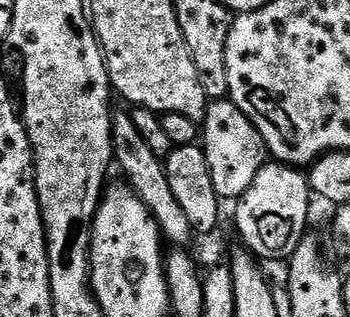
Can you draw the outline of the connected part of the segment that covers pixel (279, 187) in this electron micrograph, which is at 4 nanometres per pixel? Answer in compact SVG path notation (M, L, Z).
M280 162L265 163L259 170L259 174L255 174L255 182L251 182L251 186L236 205L238 206L237 232L242 240L240 243L261 260L288 261L289 257L295 254L299 242L307 235L305 227L309 224L309 200L311 201L311 189L304 171Z

